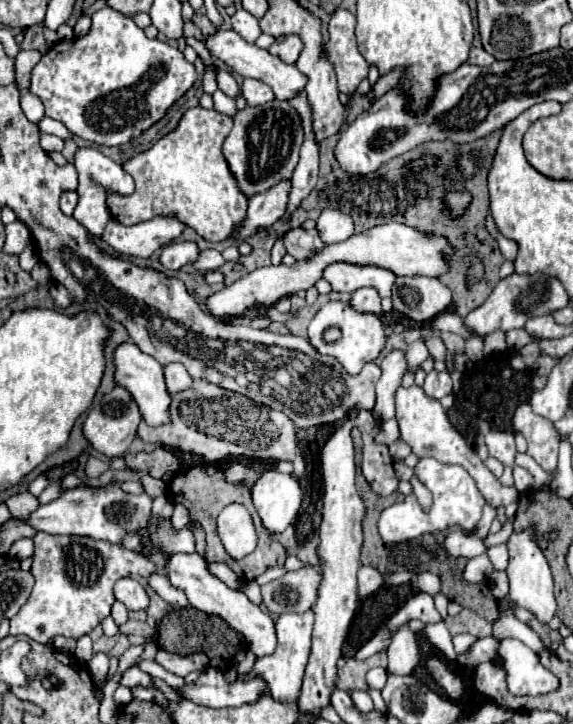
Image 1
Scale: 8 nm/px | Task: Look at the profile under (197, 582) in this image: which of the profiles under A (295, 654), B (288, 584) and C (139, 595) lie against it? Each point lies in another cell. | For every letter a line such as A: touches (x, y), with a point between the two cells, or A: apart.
A: touches (276, 641)
B: touches (266, 610)
C: apart

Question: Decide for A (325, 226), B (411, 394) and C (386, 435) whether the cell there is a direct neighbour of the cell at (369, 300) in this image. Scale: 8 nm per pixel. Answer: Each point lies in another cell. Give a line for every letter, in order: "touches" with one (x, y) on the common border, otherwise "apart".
A: apart
B: apart
C: apart

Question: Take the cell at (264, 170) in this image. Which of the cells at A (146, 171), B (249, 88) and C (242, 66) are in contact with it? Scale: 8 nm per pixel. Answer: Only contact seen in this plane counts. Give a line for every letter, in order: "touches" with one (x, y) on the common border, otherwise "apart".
A: touches (229, 165)
B: touches (261, 104)
C: touches (280, 100)

